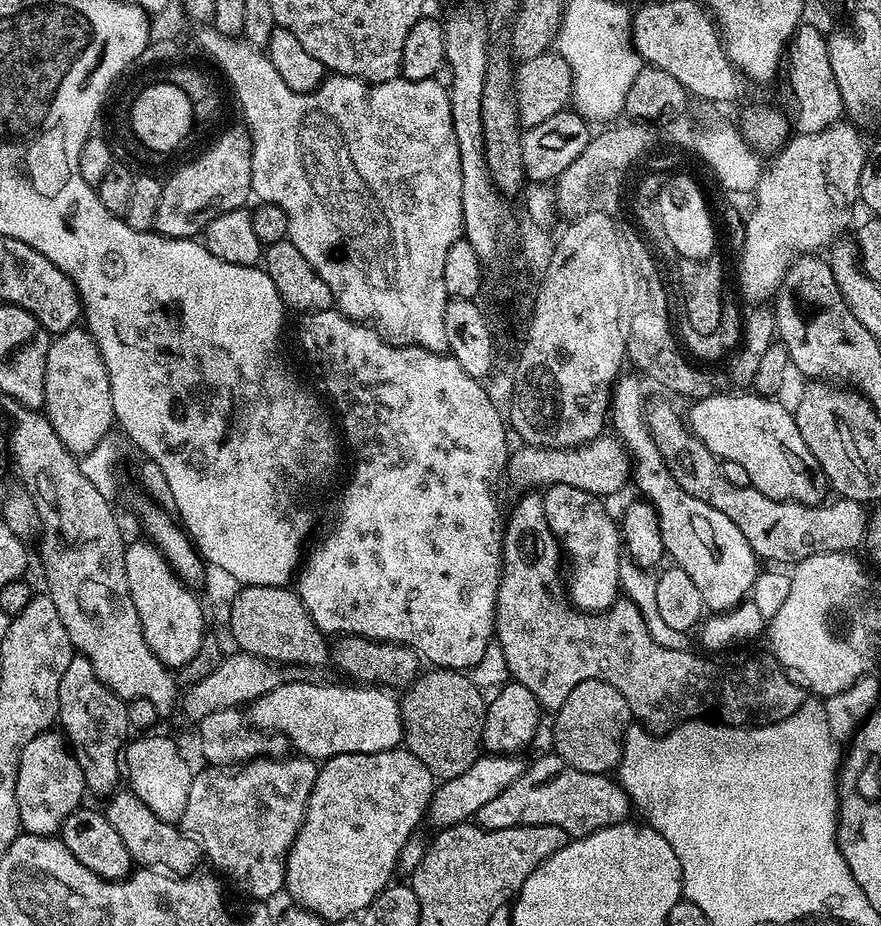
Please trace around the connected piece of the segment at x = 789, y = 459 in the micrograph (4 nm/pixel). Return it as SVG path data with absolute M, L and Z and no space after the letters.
M732 394L728 396L706 396L695 401L696 404L686 412L686 420L690 425L690 431L704 443L710 451L720 460L730 462L742 462L746 474L750 474L752 487L758 489L775 500L793 500L799 504L823 504L829 499L830 489L824 472L820 469L820 463L810 454L810 446L802 438L802 434L796 425L795 415L788 412L776 398L769 398L759 394Z

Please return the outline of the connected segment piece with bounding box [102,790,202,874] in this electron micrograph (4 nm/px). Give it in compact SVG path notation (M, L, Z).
M116 790L107 797L108 805L102 808L103 814L118 830L118 838L126 845L126 850L133 861L140 866L155 866L160 870L167 870L172 874L188 874L193 871L192 863L201 859L200 847L193 840L186 838L186 834L175 823L158 818L146 802L142 802L130 790Z

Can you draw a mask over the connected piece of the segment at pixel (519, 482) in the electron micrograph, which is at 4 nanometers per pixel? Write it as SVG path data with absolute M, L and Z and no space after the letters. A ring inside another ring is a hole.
M601 434L589 444L576 448L534 448L521 446L509 455L506 480L520 490L528 490L534 484L565 484L578 490L586 490L597 498L612 496L630 476L630 456L619 439L612 434Z

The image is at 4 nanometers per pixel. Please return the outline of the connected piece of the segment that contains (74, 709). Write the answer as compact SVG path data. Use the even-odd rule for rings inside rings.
M76 654L73 655L70 666L66 666L66 674L62 674L62 682L58 686L58 702L58 724L82 770L85 789L91 795L93 792L101 798L107 797L122 784L121 752L130 736L125 701L119 700L101 682L98 674L94 674L94 666L90 666L85 656Z

